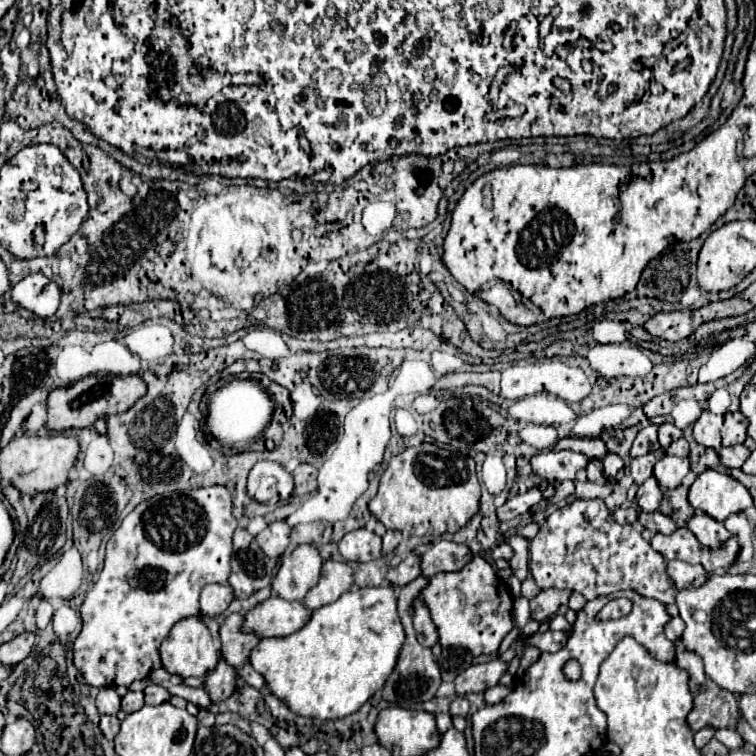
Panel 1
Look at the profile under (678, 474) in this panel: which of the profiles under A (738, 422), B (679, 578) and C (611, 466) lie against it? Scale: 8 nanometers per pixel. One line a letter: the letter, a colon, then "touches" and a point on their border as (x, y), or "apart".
A: apart
B: apart
C: apart

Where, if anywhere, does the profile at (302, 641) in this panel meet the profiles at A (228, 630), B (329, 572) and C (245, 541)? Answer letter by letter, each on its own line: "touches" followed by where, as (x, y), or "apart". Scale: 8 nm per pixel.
A: touches (251, 650)
B: touches (334, 600)
C: apart

